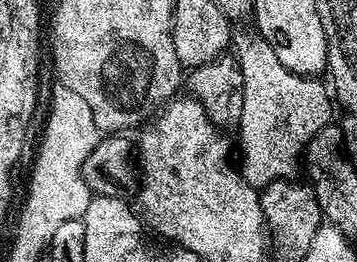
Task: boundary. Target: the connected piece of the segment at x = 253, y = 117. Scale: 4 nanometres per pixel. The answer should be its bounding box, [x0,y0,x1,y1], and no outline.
[233,31,332,190]

